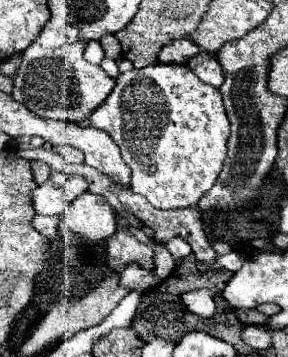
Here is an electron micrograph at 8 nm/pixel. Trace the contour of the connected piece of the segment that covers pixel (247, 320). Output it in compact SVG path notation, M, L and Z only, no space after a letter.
M250 309L250 310L238 310L237 311L237 317L241 322L244 324L264 324L268 316L260 313L256 309Z

